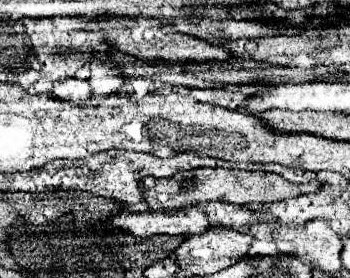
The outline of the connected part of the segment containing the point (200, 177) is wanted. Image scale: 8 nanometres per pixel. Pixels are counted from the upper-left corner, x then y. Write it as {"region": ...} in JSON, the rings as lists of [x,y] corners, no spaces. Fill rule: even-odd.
{"region":[[[196,168],[184,174],[174,174],[168,178],[144,178],[144,200],[150,204],[150,210],[178,210],[202,202],[230,202],[230,204],[270,204],[276,200],[294,198],[300,194],[310,194],[322,188],[322,182],[312,180],[308,184],[294,184],[282,176],[270,172],[246,172],[246,170],[228,170],[228,168]]]}

